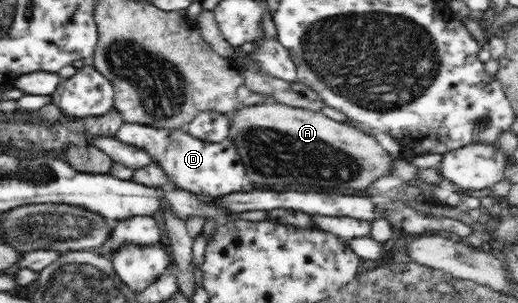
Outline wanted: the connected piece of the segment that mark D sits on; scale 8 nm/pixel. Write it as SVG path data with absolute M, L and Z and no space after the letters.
M125 122L120 125L116 138L123 144L145 150L170 179L171 187L211 198L242 192L246 188L246 169L230 137L223 141L207 141L192 135L187 127L159 128Z

